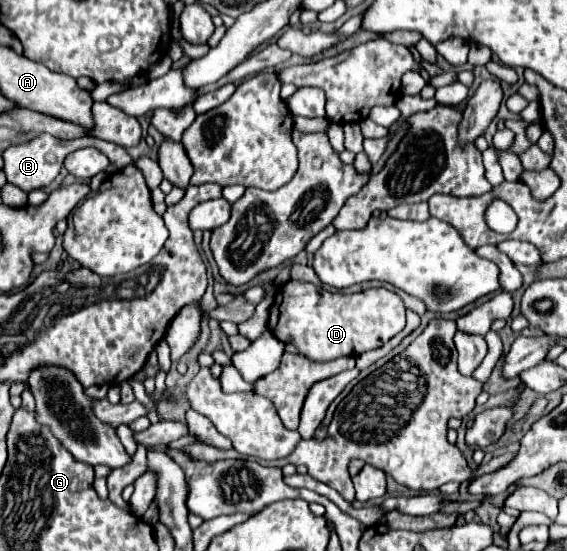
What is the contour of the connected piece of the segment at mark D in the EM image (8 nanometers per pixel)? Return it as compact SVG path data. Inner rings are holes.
M285 282L269 308L269 330L281 342L291 342L315 362L339 356L359 356L389 342L405 328L405 306L395 292L371 288L359 294L331 294L307 282Z

